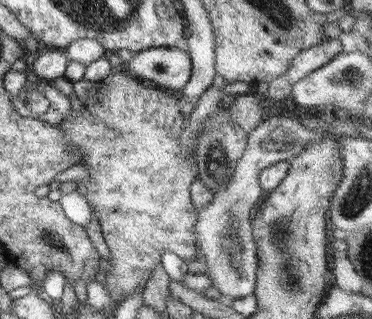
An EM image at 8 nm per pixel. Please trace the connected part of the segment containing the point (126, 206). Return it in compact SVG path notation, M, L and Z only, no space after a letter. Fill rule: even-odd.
M123 69L114 70L111 74L105 77L97 85L97 92L94 94L94 98L90 102L83 104L83 109L75 111L73 109L68 110L68 115L57 126L61 126L63 134L65 134L65 140L73 146L77 144L77 152L81 150L81 159L79 163L88 169L88 175L79 180L77 183L77 189L75 192L81 192L85 196L85 200L89 202L91 211L93 214L99 216L99 224L101 224L101 233L104 237L106 245L109 248L111 255L109 264L111 269L107 274L107 285L105 285L106 291L110 296L110 299L115 303L121 303L123 300L127 300L129 296L136 292L142 292L146 287L147 281L150 279L152 269L159 265L161 257L164 251L171 251L174 255L177 255L185 263L189 263L197 259L198 252L196 249L197 233L195 233L195 222L197 222L198 209L195 208L195 204L191 203L191 195L189 195L189 185L193 183L193 179L199 177L198 165L195 163L195 157L187 159L185 155L181 155L181 147L179 147L179 139L183 133L184 128L187 125L187 115L182 115L179 107L179 94L170 91L163 90L141 81L139 78L135 78L129 75Z

